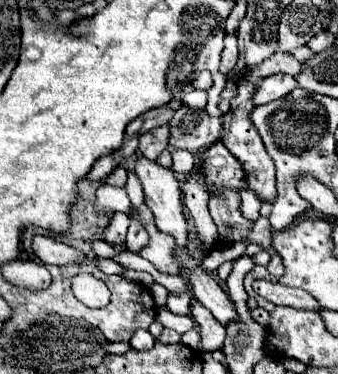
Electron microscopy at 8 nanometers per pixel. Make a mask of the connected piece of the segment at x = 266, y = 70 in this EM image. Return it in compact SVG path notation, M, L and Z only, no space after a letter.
M274 53L270 59L266 59L262 65L254 67L250 73L248 73L248 81L258 81L258 79L264 79L264 77L270 77L274 73L290 73L290 75L296 75L302 71L300 67L302 63L286 53Z

